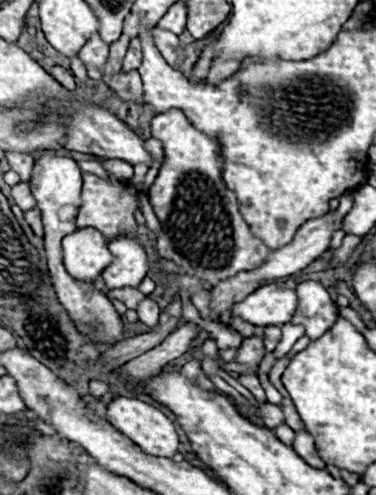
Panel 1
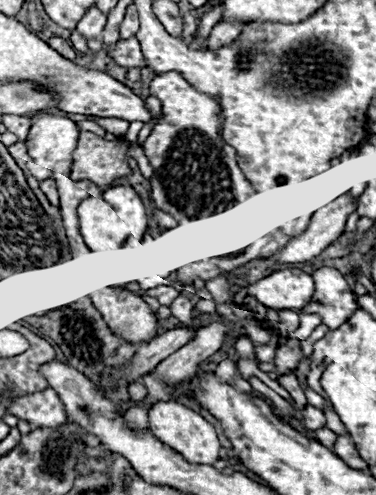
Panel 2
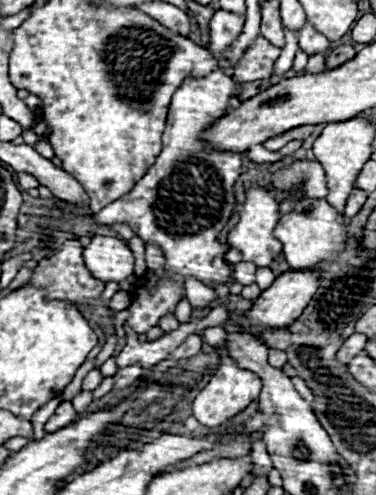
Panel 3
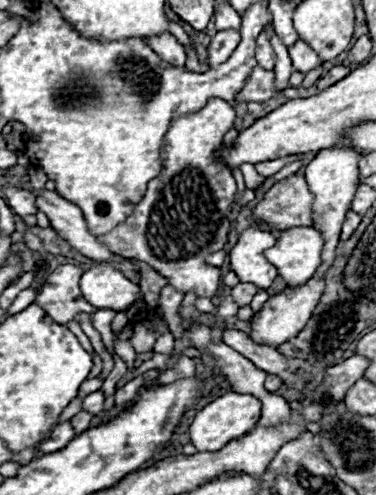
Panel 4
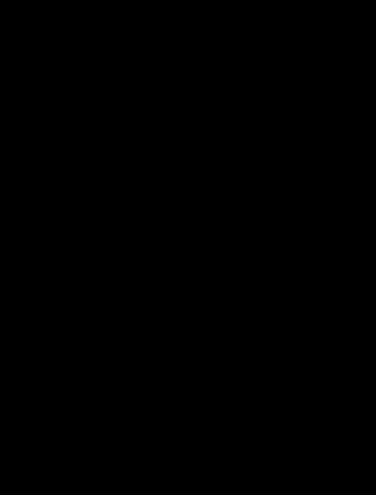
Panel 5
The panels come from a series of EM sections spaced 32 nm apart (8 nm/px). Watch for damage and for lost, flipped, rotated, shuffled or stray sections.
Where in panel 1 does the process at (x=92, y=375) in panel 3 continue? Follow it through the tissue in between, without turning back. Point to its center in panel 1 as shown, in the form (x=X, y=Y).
(x=271, y=413)

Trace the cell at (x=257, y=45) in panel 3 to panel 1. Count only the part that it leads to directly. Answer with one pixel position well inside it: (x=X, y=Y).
(x=128, y=86)

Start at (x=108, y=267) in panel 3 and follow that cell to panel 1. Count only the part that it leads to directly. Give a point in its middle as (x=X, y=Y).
(x=272, y=305)

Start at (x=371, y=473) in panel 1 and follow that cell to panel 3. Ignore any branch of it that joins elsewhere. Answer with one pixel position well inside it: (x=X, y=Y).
(x=1, y=426)

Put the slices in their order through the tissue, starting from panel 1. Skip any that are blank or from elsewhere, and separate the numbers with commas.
1, 2, 4, 3

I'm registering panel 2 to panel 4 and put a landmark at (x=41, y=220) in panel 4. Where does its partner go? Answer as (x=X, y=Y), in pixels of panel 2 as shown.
(x=355, y=222)

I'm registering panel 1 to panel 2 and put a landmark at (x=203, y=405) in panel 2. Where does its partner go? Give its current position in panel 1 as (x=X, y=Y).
(x=165, y=402)

